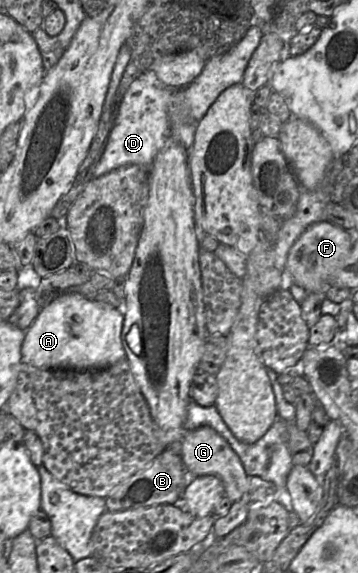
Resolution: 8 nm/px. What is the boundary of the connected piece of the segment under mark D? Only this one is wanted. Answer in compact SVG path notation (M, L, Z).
M260 25L252 26L233 48L210 58L200 75L182 89L166 87L151 70L142 73L123 96L93 176L100 177L128 164L150 167L170 137L189 151L194 144L197 123L223 91L241 83L246 67L263 36Z

